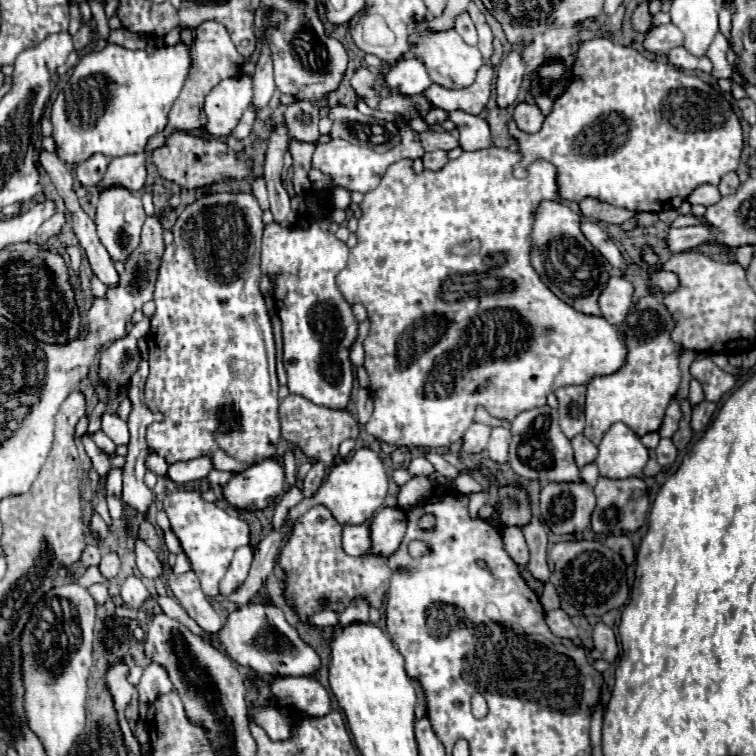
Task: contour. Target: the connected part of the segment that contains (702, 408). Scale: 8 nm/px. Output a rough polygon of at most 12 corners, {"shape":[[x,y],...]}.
{"shape":[[702,400],[692,408],[692,430],[706,430],[716,404]]}

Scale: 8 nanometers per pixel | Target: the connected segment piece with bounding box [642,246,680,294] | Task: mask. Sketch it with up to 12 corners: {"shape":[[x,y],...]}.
{"shape":[[646,246],[648,286],[662,294],[676,290],[676,274],[660,266],[660,256]]}

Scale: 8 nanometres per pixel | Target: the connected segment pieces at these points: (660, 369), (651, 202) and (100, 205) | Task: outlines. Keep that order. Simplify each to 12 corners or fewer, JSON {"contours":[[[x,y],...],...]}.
{"contours":[[[648,294],[618,326],[628,360],[586,390],[584,436],[656,432],[678,384],[672,316]],[[578,48],[542,130],[560,198],[676,210],[736,172],[742,128],[698,76]],[[124,188],[96,196],[96,228],[114,262],[140,246],[142,200]]]}

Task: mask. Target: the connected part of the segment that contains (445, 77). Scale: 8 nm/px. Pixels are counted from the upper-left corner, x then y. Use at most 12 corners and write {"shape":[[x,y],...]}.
{"shape":[[410,24],[410,52],[448,90],[474,84],[484,58],[456,30]]}

